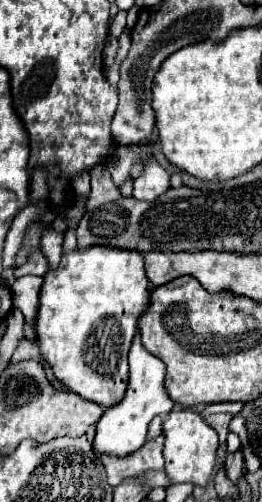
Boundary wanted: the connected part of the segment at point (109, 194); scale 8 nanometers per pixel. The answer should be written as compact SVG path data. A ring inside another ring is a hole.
M103 171L101 176L91 176L90 184L91 191L86 204L86 212L122 198L119 188L113 183L108 171Z

